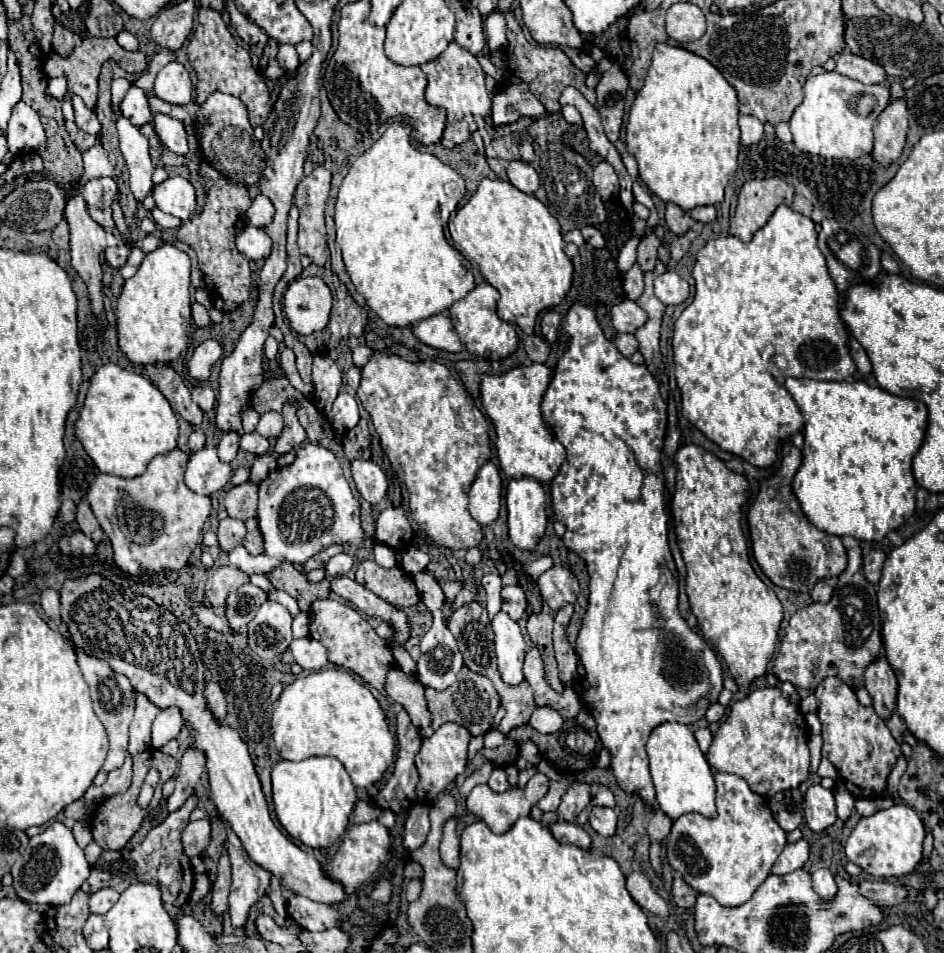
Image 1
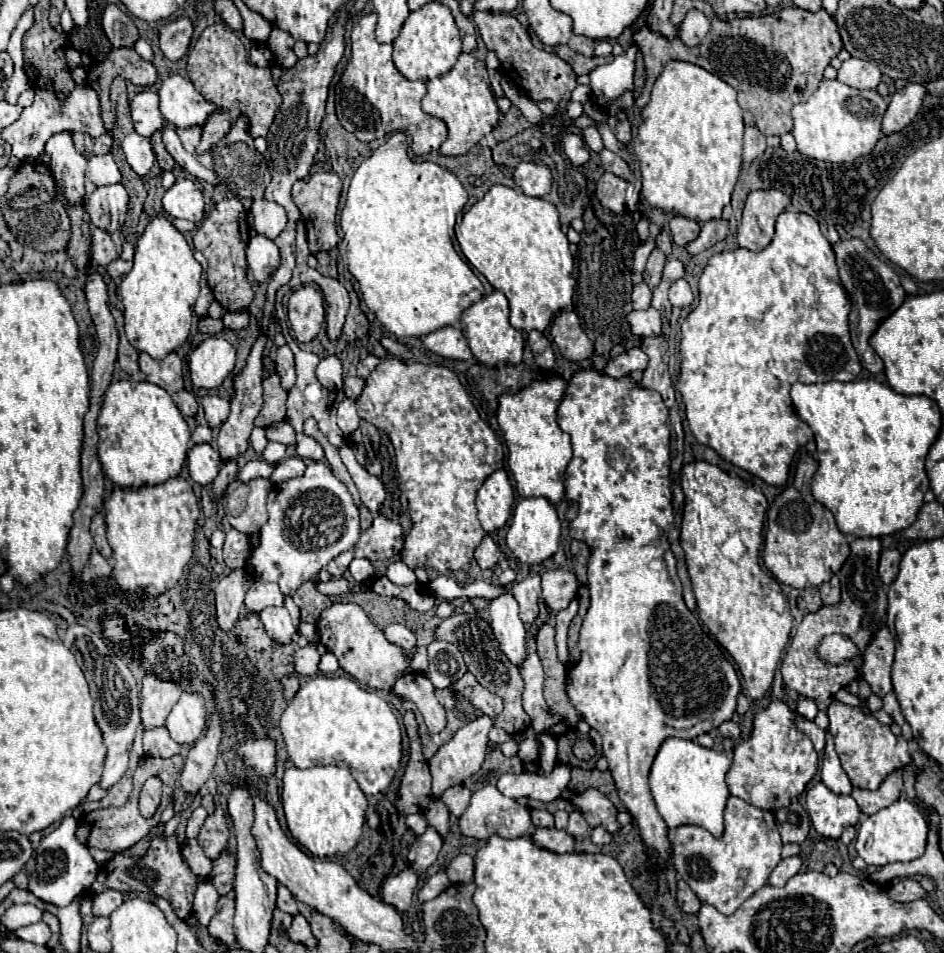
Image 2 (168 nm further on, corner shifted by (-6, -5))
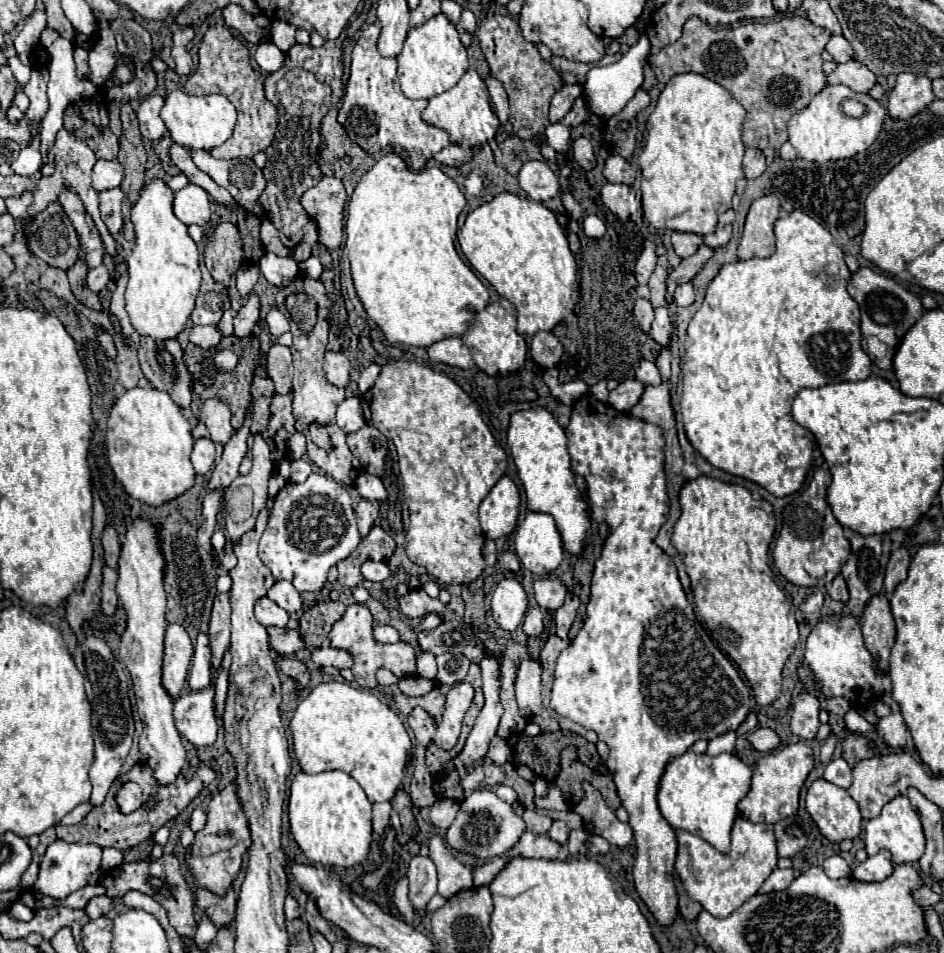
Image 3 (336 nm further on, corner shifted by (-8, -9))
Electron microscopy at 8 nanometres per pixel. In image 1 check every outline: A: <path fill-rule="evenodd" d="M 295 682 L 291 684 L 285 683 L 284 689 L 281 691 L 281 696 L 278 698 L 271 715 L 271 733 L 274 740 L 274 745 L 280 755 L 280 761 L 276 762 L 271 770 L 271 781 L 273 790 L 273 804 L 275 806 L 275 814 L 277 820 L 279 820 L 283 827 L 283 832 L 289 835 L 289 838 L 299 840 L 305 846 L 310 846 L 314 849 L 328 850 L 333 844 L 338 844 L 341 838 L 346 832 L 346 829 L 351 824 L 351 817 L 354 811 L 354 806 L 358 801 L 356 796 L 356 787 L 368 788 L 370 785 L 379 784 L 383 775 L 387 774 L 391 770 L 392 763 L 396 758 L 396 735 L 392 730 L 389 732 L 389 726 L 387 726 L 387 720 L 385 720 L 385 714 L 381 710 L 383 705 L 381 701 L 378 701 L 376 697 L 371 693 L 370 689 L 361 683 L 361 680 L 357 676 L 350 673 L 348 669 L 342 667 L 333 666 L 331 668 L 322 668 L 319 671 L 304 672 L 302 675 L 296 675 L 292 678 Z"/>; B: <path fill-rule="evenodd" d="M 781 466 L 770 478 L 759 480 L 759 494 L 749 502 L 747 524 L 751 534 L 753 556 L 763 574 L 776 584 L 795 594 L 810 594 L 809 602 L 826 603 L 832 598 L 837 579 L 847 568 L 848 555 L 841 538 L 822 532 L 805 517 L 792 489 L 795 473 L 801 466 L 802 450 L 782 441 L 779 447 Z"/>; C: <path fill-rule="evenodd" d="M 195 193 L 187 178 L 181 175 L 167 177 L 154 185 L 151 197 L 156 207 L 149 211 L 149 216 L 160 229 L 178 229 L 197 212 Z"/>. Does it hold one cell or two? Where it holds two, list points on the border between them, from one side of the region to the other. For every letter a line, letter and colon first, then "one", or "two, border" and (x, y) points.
A: two, border (280, 759), (299, 761), (312, 756), (332, 756), (344, 767), (355, 787)
B: two, border (836, 579), (834, 577), (826, 577), (819, 580), (810, 589), (809, 593)
C: two, border (156, 207), (175, 215), (182, 221)

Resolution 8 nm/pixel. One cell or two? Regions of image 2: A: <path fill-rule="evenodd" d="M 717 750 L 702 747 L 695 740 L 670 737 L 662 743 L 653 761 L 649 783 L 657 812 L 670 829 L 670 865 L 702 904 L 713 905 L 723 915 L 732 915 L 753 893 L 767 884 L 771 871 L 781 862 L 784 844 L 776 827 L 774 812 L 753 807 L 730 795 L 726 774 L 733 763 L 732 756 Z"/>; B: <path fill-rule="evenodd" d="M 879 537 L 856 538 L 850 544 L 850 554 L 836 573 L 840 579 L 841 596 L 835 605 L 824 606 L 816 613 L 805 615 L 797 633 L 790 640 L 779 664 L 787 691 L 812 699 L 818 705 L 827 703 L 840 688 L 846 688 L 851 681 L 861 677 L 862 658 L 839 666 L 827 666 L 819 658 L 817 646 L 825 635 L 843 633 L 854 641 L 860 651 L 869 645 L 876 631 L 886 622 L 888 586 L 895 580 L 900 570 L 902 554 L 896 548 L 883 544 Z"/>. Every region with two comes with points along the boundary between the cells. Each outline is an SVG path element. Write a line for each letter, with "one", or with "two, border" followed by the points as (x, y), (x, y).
A: two, border (730, 795), (725, 803), (723, 832), (719, 837), (706, 828), (688, 823), (670, 831)
B: two, border (886, 546), (880, 552), (877, 571), (878, 577), (887, 586)

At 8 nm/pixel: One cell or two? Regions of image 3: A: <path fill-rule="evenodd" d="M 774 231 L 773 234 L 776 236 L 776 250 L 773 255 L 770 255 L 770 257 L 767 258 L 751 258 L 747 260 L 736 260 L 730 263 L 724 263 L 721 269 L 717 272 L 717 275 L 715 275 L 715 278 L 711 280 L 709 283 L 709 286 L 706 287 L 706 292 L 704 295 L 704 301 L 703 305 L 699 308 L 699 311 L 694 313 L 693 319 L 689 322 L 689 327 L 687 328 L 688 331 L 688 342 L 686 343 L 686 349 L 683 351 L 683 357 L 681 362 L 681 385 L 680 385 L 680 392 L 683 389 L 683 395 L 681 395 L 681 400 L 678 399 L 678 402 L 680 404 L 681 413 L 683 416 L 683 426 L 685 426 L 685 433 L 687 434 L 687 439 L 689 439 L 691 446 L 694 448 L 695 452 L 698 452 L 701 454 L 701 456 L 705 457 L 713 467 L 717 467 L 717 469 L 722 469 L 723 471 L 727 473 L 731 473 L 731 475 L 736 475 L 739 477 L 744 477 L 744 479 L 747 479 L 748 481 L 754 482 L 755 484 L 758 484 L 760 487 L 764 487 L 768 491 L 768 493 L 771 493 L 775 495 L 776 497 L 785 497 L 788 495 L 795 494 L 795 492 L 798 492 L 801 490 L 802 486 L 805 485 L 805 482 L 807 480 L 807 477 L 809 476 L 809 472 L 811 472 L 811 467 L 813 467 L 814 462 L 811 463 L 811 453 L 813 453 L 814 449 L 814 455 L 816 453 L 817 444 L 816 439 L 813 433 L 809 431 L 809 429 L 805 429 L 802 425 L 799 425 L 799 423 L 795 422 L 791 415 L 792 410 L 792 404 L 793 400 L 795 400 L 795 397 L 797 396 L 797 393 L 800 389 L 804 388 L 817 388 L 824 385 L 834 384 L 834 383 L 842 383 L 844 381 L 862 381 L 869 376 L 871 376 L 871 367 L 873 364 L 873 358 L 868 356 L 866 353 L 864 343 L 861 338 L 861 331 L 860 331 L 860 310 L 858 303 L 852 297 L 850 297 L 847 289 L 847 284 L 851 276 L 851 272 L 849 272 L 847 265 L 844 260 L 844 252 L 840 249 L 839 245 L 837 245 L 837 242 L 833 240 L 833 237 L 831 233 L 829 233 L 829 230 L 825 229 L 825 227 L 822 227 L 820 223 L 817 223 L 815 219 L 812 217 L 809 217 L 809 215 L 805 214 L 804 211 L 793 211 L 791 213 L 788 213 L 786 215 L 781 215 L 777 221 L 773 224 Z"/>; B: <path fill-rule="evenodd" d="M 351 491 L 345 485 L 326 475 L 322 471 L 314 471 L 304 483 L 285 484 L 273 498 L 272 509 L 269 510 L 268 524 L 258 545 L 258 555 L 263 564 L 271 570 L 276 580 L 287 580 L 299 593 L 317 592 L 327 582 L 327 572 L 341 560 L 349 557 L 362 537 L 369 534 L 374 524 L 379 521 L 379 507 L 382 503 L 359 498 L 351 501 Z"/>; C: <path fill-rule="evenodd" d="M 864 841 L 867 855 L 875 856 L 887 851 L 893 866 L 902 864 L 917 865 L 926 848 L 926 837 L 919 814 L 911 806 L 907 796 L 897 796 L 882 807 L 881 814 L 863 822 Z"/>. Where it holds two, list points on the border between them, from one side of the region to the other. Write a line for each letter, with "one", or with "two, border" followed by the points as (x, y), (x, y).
A: one
B: two, border (355, 501), (353, 511), (358, 532), (362, 536)
C: one

